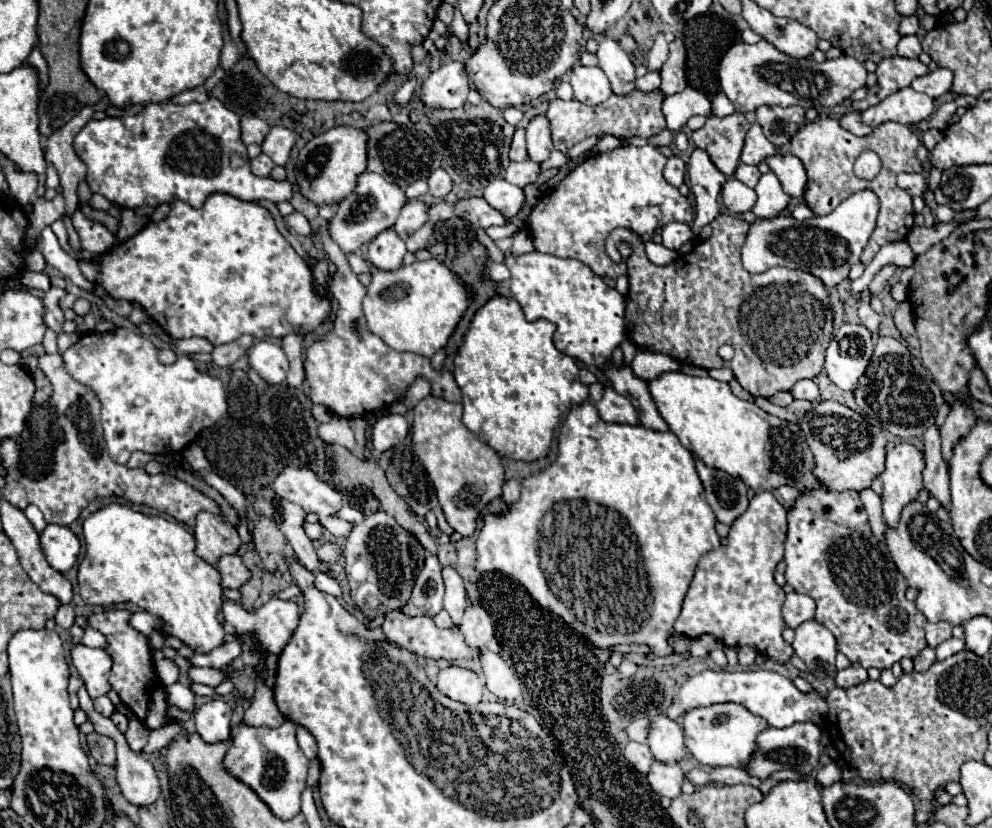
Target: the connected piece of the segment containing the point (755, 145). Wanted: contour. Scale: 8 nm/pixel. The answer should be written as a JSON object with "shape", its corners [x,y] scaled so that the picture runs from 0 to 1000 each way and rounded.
{"shape":[[[759,149],[757,156],[753,158],[753,165],[751,165],[751,178],[749,178],[749,185],[747,185],[747,197],[765,199],[767,194],[771,194],[777,187],[785,187],[785,178],[779,175],[769,163],[767,151]]]}

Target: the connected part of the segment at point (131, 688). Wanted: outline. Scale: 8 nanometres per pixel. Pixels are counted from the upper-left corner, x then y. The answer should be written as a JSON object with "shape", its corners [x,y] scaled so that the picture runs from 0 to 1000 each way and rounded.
{"shape":[[[106,738],[106,740],[96,740],[90,743],[90,755],[98,762],[102,762],[108,774],[108,789],[114,793],[114,808],[110,815],[114,835],[122,839],[122,844],[128,849],[128,854],[150,878],[158,880],[170,873],[168,866],[168,847],[166,847],[166,827],[160,822],[156,808],[154,808],[154,796],[152,796],[152,781],[148,777],[148,769],[130,757],[130,738]]]}

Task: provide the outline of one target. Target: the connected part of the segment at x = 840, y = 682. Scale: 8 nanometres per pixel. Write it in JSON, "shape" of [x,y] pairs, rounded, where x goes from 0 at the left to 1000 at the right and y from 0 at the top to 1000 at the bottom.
{"shape":[[[858,803],[850,810],[844,810],[844,815],[842,815],[844,830],[862,830],[862,827],[872,825],[874,820],[876,820],[876,815],[868,803]]]}

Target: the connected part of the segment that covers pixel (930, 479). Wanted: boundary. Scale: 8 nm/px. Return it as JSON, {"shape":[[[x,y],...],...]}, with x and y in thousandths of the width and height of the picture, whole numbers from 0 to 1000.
{"shape":[[[941,513],[930,525],[932,533],[932,566],[930,566],[930,588],[932,593],[943,600],[953,617],[959,612],[959,598],[957,598],[957,581],[955,581],[955,559],[949,552],[949,528],[947,516]]]}

